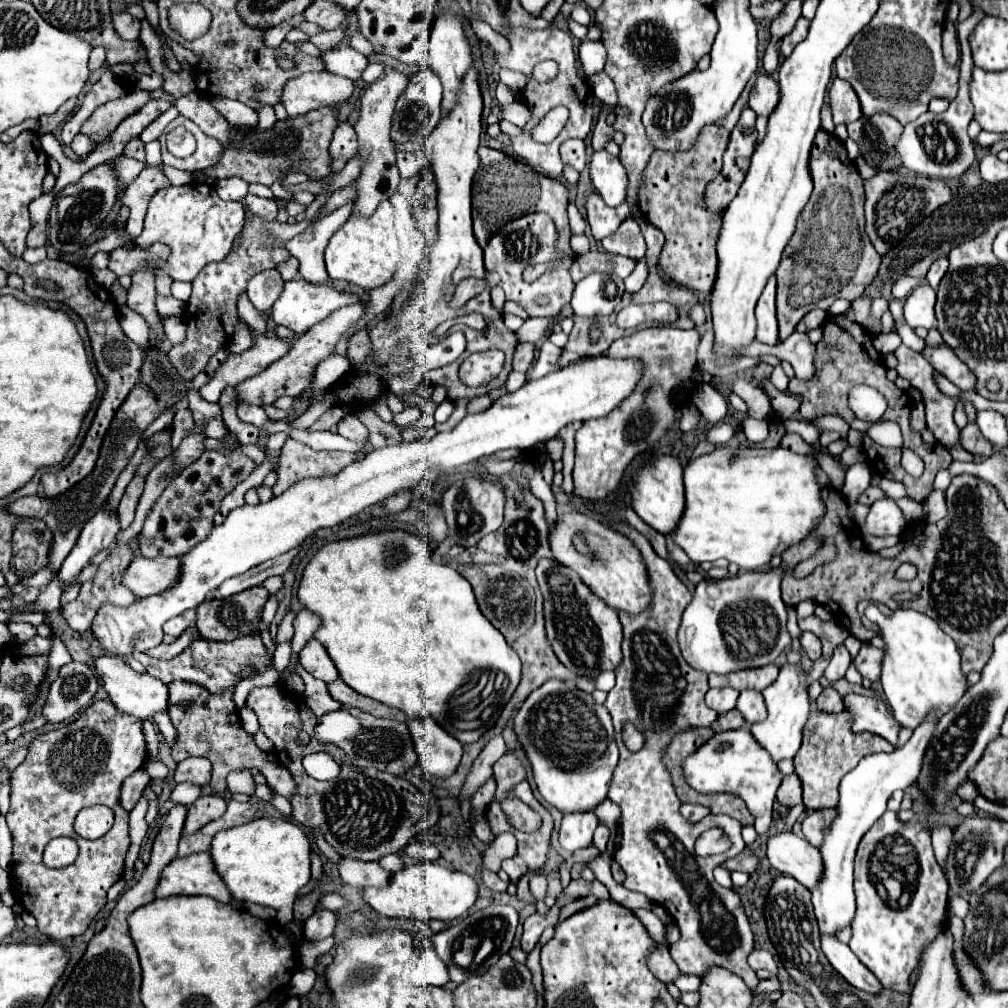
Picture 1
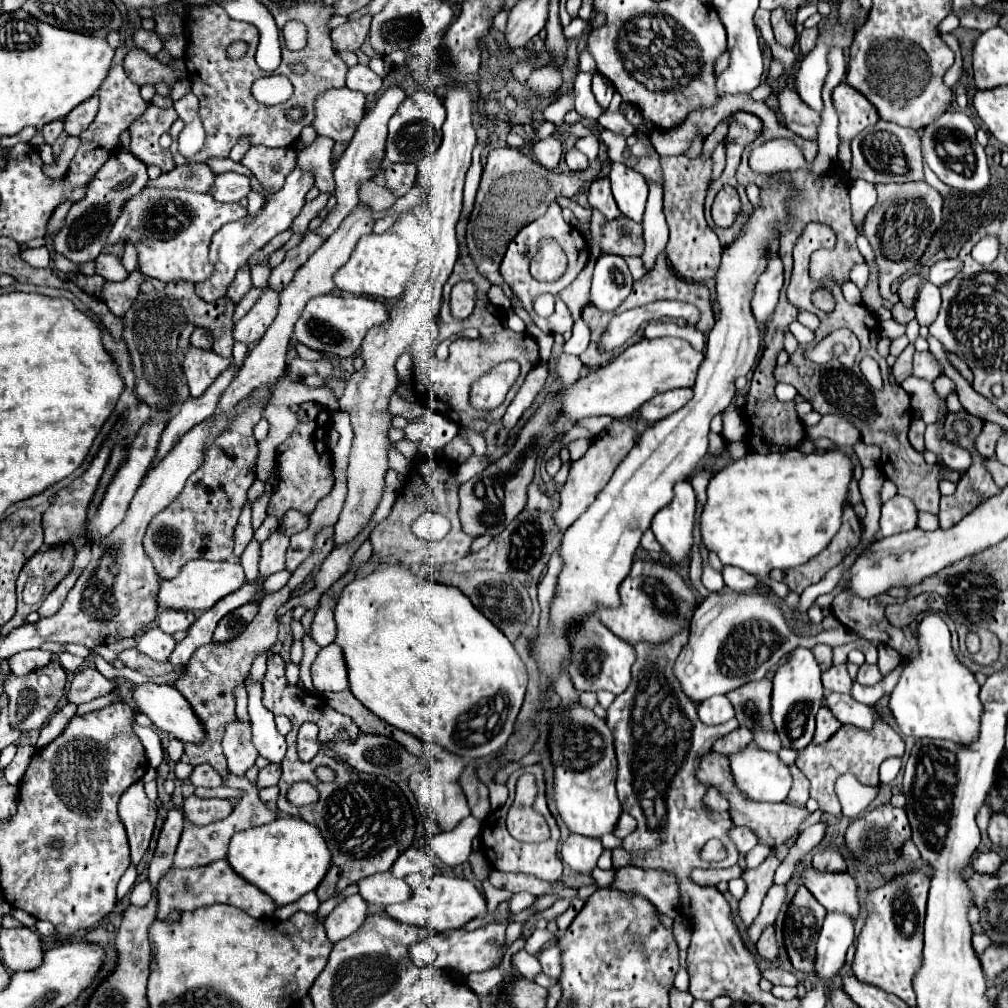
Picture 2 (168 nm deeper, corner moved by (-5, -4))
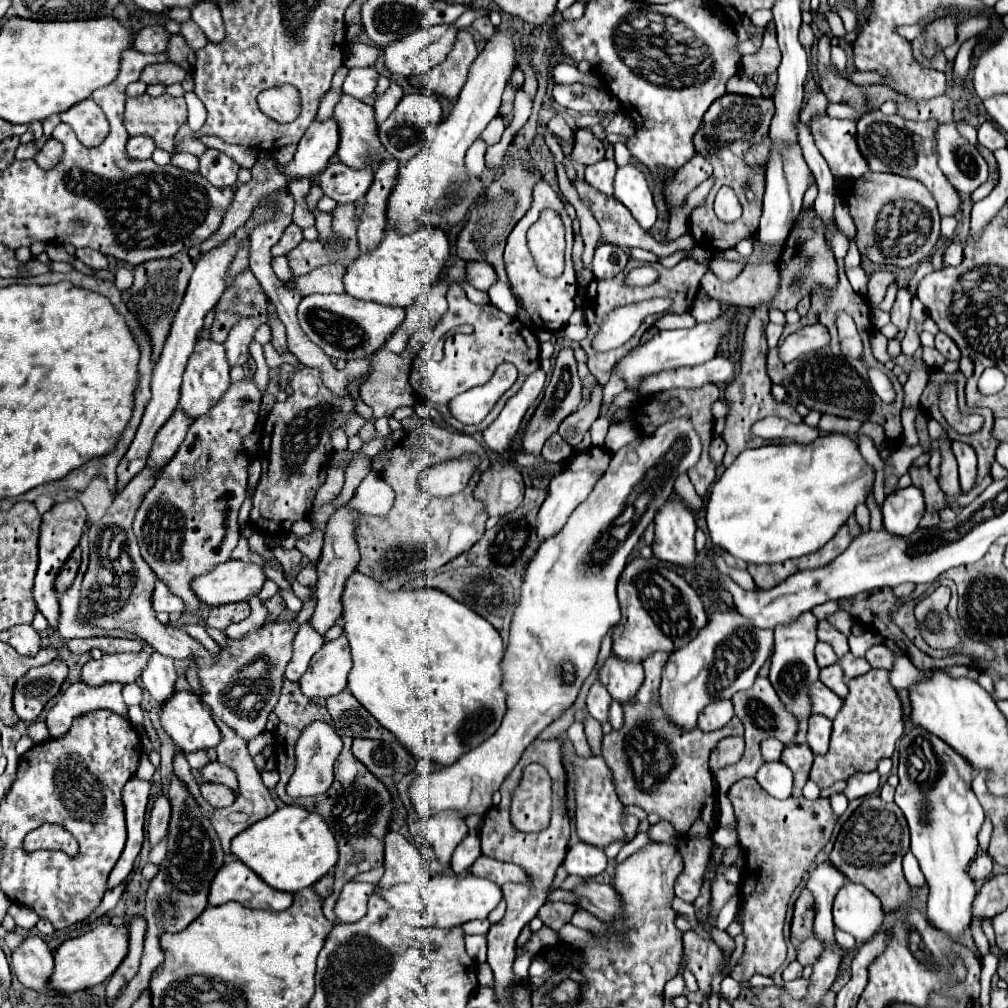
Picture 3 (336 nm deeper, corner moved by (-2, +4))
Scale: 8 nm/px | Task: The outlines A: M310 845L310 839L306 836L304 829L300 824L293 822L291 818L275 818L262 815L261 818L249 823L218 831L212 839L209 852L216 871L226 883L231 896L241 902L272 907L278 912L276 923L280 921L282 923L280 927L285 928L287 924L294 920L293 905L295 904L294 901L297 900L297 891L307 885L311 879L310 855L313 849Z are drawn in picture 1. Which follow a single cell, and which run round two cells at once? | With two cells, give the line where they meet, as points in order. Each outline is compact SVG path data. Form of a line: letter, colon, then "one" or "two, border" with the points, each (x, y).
A: one

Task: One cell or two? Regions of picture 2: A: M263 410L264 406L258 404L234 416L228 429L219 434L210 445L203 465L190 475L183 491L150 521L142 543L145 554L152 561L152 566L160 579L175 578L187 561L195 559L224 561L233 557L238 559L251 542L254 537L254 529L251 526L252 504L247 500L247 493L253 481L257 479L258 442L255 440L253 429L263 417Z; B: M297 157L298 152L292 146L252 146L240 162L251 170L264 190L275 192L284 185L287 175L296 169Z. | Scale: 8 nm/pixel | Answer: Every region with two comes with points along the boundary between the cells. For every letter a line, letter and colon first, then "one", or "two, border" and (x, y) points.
A: two, border (247, 500), (242, 505), (233, 527), (233, 556)
B: one

